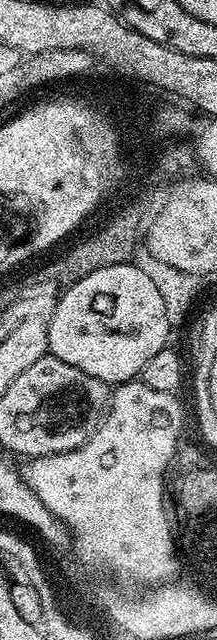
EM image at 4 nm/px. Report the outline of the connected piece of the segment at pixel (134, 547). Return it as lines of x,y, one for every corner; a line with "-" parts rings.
141,381
121,383
111,392
108,410
96,432
82,446
66,453
28,459
22,468
26,485
64,524
71,546
78,548
84,560
96,559
96,563
112,567
120,575
145,582
158,578
170,581
180,575
178,535
172,532
168,503
164,500
164,474
180,447
180,434
184,431
184,411
176,399
175,394
158,392

